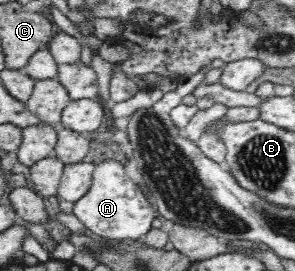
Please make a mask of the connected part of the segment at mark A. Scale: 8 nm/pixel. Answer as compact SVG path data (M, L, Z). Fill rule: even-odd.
M107 158L95 166L89 191L74 202L75 214L85 227L100 239L124 239L139 241L151 229L155 209L148 200L146 190L131 180L124 170L125 164Z

